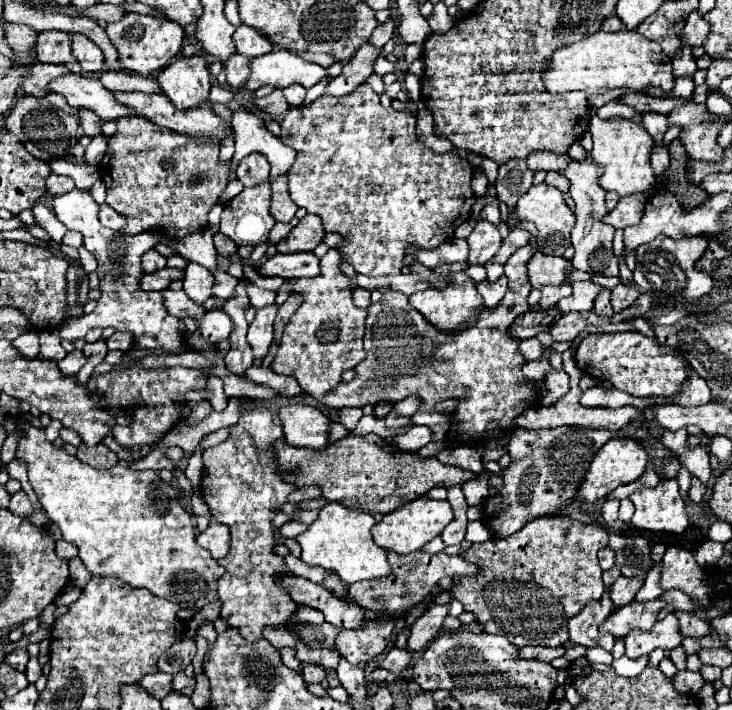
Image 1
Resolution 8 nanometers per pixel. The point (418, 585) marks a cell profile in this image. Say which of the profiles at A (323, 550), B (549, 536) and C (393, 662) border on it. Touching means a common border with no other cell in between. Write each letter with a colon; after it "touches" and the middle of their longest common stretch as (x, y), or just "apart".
A: touches (380, 578)
B: touches (467, 562)
C: apart

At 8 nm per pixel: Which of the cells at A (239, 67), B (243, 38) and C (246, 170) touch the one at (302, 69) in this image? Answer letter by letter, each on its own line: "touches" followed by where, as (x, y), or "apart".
A: touches (249, 74)
B: touches (263, 54)
C: apart

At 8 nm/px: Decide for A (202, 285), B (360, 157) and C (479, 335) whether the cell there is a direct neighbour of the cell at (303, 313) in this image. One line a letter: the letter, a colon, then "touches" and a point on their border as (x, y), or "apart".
A: apart
B: touches (340, 254)
C: touches (363, 339)

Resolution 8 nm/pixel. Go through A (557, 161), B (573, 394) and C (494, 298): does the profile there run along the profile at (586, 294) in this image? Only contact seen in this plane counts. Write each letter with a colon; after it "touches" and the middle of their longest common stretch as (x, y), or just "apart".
A: apart
B: apart
C: apart

